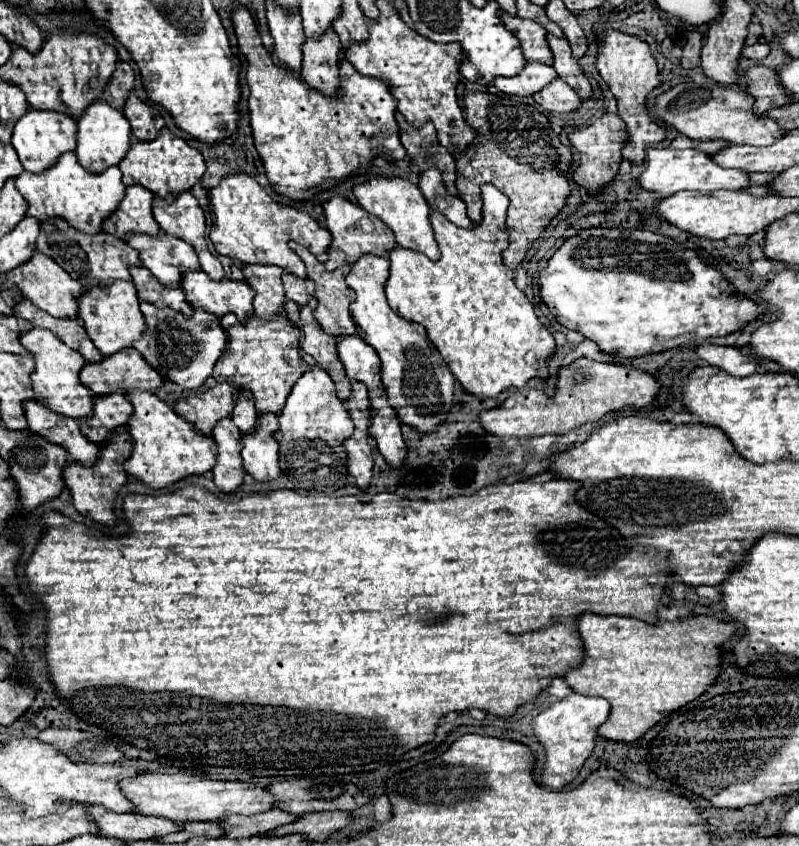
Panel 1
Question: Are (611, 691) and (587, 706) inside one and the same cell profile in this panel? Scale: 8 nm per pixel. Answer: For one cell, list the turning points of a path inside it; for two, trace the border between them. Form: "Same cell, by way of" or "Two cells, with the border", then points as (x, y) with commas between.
Two cells, with the border (574, 692), (580, 693), (580, 695), (599, 697), (605, 699), (610, 704), (610, 712), (606, 722), (602, 723), (601, 727), (598, 727), (598, 738)

